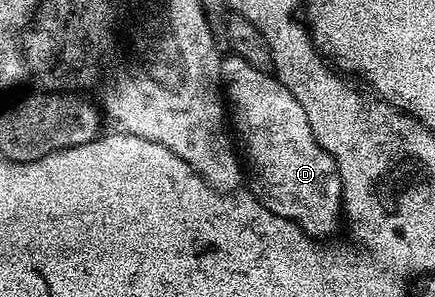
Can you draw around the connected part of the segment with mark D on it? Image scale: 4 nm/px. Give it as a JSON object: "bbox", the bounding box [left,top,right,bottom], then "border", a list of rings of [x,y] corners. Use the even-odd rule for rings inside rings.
{"bbox":[222,53,344,240],"border":[[[229,53],[222,62],[222,86],[234,115],[235,133],[238,138],[240,133],[240,138],[244,141],[242,158],[246,163],[246,174],[250,182],[252,178],[251,193],[256,201],[261,202],[270,212],[274,212],[274,216],[297,222],[310,238],[325,240],[324,238],[330,237],[339,226],[341,229],[344,185],[338,172],[338,164],[334,164],[330,152],[326,152],[319,138],[314,136],[302,104],[298,104],[291,90],[286,89],[279,78],[269,71],[254,68],[254,64],[248,64],[233,53]]]}

